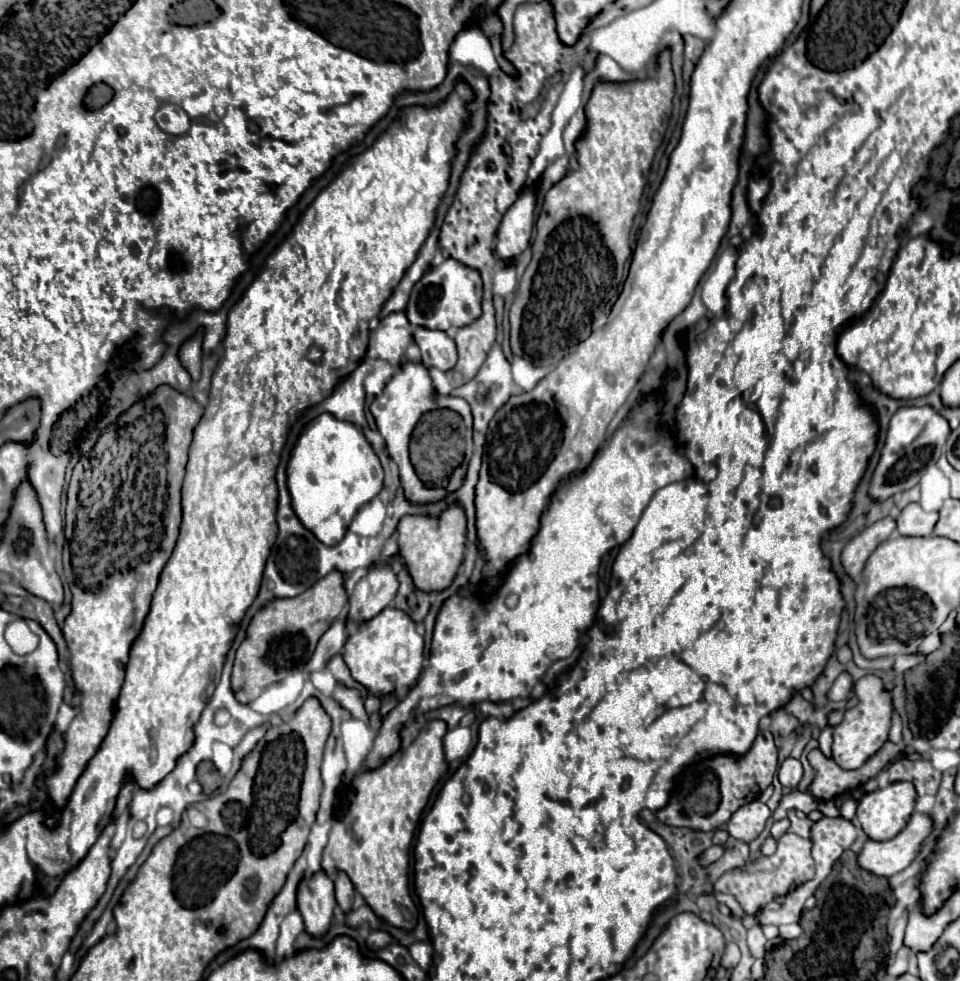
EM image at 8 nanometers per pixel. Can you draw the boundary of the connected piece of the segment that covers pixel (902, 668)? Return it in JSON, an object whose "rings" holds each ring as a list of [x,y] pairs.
{"rings":[[[920,654],[899,655],[895,658],[893,672],[895,674],[903,674],[906,670],[913,668],[925,659]]]}

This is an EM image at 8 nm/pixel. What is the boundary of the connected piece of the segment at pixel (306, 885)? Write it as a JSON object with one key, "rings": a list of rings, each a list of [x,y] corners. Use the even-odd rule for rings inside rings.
{"rings":[[[319,871],[311,879],[303,879],[299,883],[297,893],[297,909],[303,915],[305,931],[321,939],[327,935],[335,911],[335,895],[333,895],[333,879]]]}

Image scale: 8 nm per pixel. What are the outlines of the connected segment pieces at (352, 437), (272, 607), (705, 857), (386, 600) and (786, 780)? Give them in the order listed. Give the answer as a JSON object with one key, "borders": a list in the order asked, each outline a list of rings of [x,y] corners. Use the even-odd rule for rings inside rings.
{"borders":[[[[323,413],[297,439],[287,467],[287,487],[299,521],[323,545],[331,547],[343,539],[359,507],[379,495],[383,469],[359,427]]],[[[339,571],[329,573],[317,581],[305,593],[293,599],[273,599],[267,603],[247,627],[247,639],[239,645],[235,655],[235,667],[231,675],[237,701],[251,703],[269,685],[283,681],[289,673],[301,671],[317,647],[321,635],[331,627],[337,615],[347,605],[347,593],[343,589],[343,575]]],[[[713,845],[713,847],[705,849],[697,859],[699,859],[701,867],[709,867],[709,865],[711,865],[711,863],[715,863],[721,855],[723,855],[723,847],[721,847],[721,845]]],[[[371,567],[369,573],[357,583],[355,593],[349,597],[349,613],[345,623],[367,623],[367,619],[379,615],[379,611],[391,605],[397,587],[397,577],[389,571],[389,567]]],[[[789,757],[789,759],[785,759],[781,763],[781,767],[779,767],[779,781],[781,781],[783,787],[795,789],[799,785],[801,777],[803,777],[803,767],[801,767],[801,763],[797,759]]]]}

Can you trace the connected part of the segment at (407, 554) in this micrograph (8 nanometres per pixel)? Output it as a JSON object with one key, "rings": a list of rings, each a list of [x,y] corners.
{"rings":[[[461,507],[447,509],[441,517],[425,519],[405,515],[397,525],[397,553],[395,559],[401,559],[413,579],[415,589],[423,593],[445,591],[451,587],[465,547],[465,515]]]}

